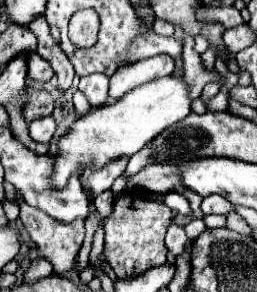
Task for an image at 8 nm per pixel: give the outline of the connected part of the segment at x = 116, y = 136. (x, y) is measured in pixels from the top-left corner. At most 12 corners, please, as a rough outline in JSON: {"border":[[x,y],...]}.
{"border":[[182,77],[94,109],[60,139],[54,185],[130,157],[190,113]]}

